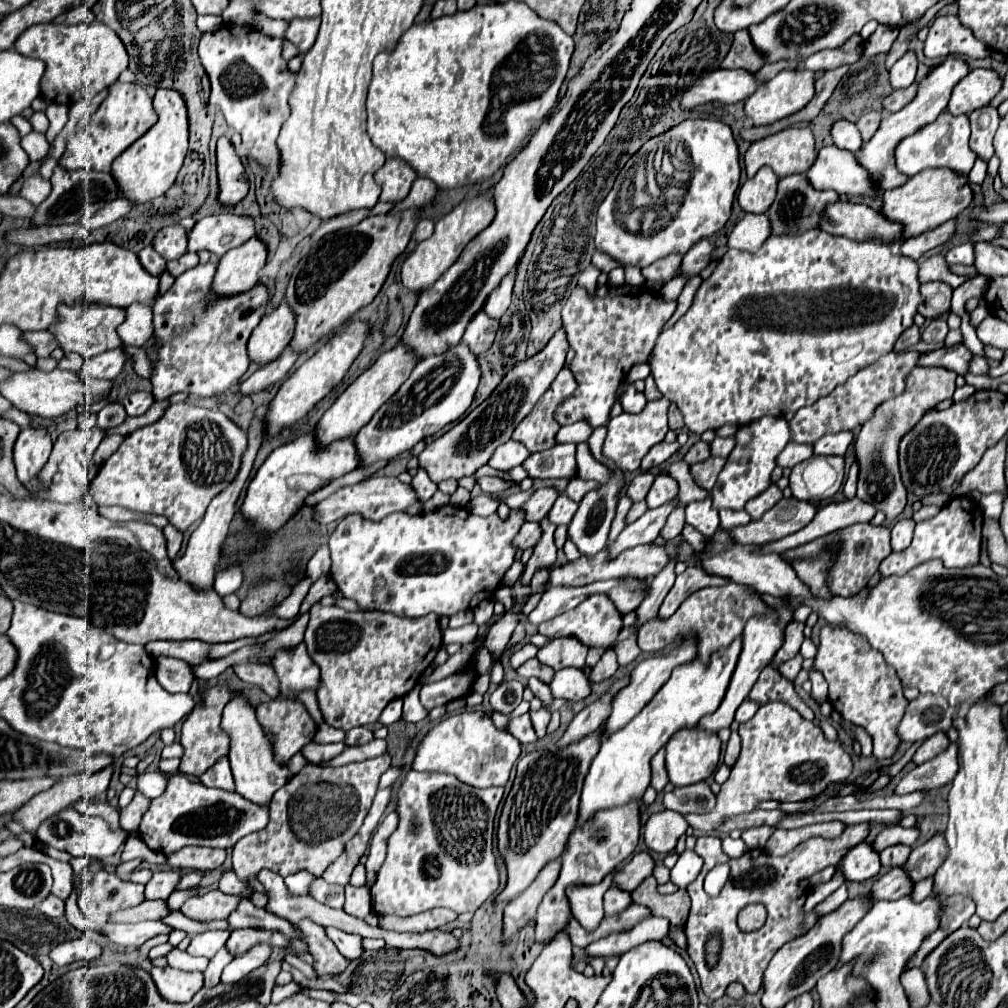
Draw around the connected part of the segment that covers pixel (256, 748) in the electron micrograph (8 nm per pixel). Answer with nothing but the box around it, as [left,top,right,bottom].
[222,697,292,805]

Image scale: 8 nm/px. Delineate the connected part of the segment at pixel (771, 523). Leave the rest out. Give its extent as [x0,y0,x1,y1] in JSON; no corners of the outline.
[728,497,816,545]

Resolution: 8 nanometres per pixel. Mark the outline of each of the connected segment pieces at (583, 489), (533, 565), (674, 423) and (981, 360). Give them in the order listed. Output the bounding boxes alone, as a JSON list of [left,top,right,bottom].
[[566,477,600,503],[522,517,556,585],[668,403,684,431],[970,355,988,375]]

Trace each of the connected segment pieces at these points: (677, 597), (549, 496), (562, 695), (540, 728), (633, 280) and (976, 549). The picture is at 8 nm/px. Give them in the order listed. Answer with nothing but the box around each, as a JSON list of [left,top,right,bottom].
[[658,565,728,619],[520,487,558,521],[550,667,590,701],[530,709,550,739],[624,267,645,287],[880,497,982,579]]

